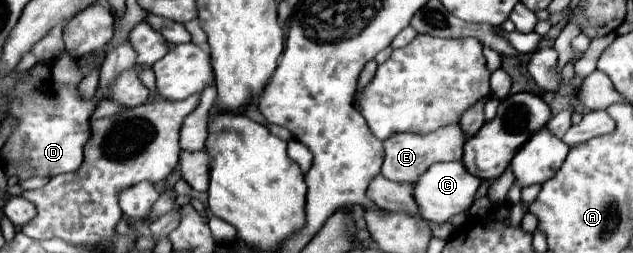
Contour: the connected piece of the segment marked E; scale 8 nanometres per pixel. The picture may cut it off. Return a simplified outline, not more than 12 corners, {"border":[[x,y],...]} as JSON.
{"border":[[460,125],[384,141],[382,175],[416,183],[438,161],[460,161]]}

